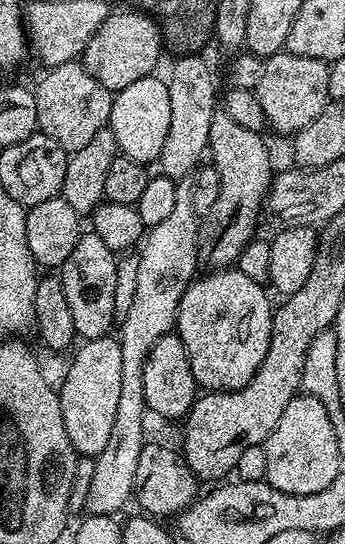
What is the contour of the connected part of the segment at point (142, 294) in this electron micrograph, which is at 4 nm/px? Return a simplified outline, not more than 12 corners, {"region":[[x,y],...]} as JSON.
{"region":[[193,183],[149,229],[118,328],[119,407],[84,503],[115,515],[146,443],[144,364],[200,264]]}

